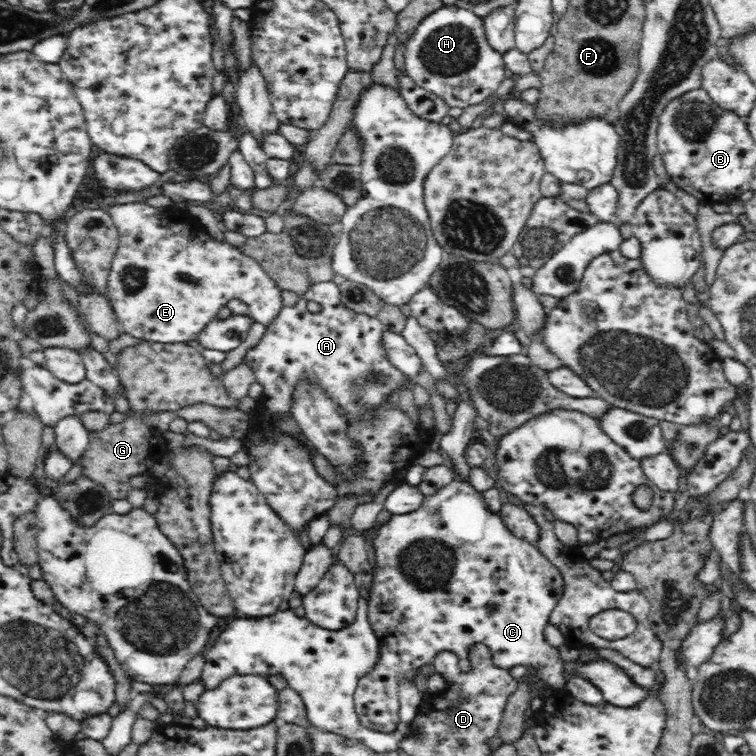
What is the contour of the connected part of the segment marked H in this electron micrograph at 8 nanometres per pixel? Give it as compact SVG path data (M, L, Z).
M442 6L419 22L405 44L405 72L416 86L440 96L451 108L465 109L485 101L505 79L503 55L488 45L483 16L467 8Z

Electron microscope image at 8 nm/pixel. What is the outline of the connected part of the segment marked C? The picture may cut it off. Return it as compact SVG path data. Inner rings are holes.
M456 480L450 482L448 486L440 488L436 494L426 495L423 500L423 506L418 510L409 514L392 515L392 518L378 530L376 541L374 541L374 554L376 555L376 567L373 568L373 584L370 594L372 596L372 604L368 608L369 622L373 627L374 634L380 639L380 658L370 670L369 674L362 677L354 694L355 711L361 720L364 727L368 727L372 731L394 731L399 724L399 694L398 686L402 679L409 679L412 681L415 672L425 664L433 664L434 658L438 653L452 652L458 657L459 667L462 672L471 670L470 660L468 659L468 650L472 644L485 644L490 649L493 663L498 668L509 670L514 666L522 665L527 669L533 668L535 674L539 676L546 686L561 690L566 684L566 677L564 677L564 660L558 652L556 647L551 646L546 639L544 639L544 627L549 624L550 613L553 612L554 607L558 604L560 597L563 594L563 577L546 557L541 553L537 547L529 543L527 540L518 538L515 534L510 532L506 527L505 520L502 516L492 514L489 504L485 501L482 492L477 488L472 487L468 482Z

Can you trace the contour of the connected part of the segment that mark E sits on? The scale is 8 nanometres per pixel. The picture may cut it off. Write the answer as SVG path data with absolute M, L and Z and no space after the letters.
M174 201L167 209L159 209L146 202L132 202L112 205L108 208L118 229L119 246L111 262L108 282L110 302L117 314L122 330L144 341L173 344L197 340L210 322L216 320L218 310L226 310L232 300L242 301L250 311L250 317L256 323L268 326L283 307L281 290L275 281L250 256L244 255L230 242L226 234L226 225L218 234L210 226L202 225L198 218L186 215L187 204L176 206Z

